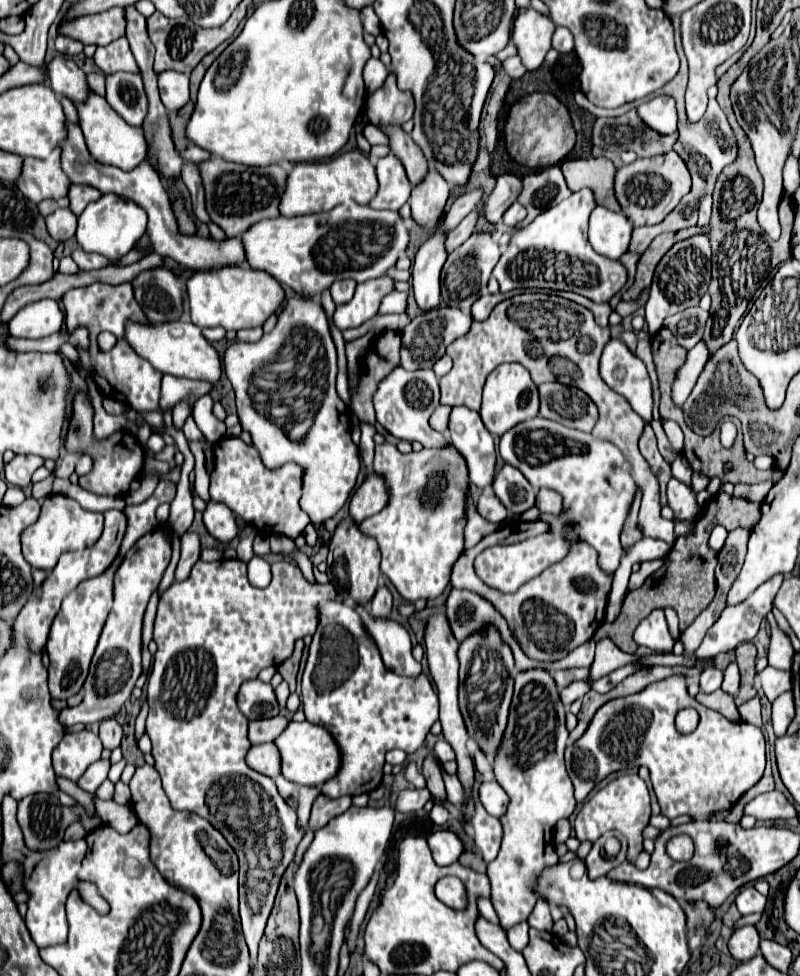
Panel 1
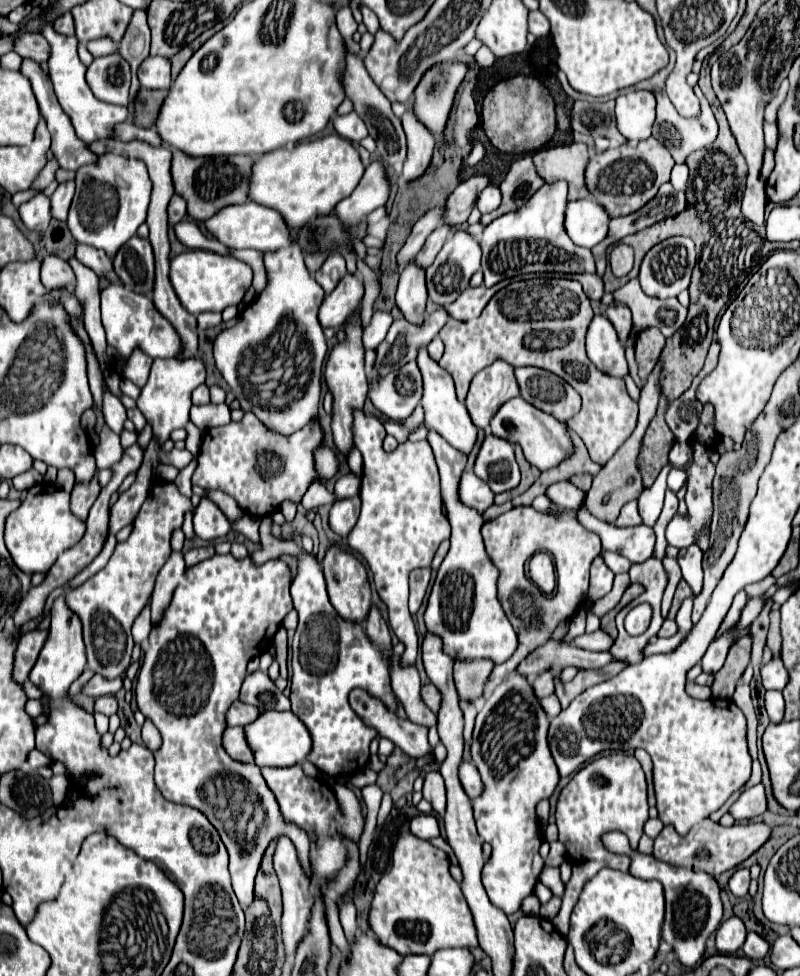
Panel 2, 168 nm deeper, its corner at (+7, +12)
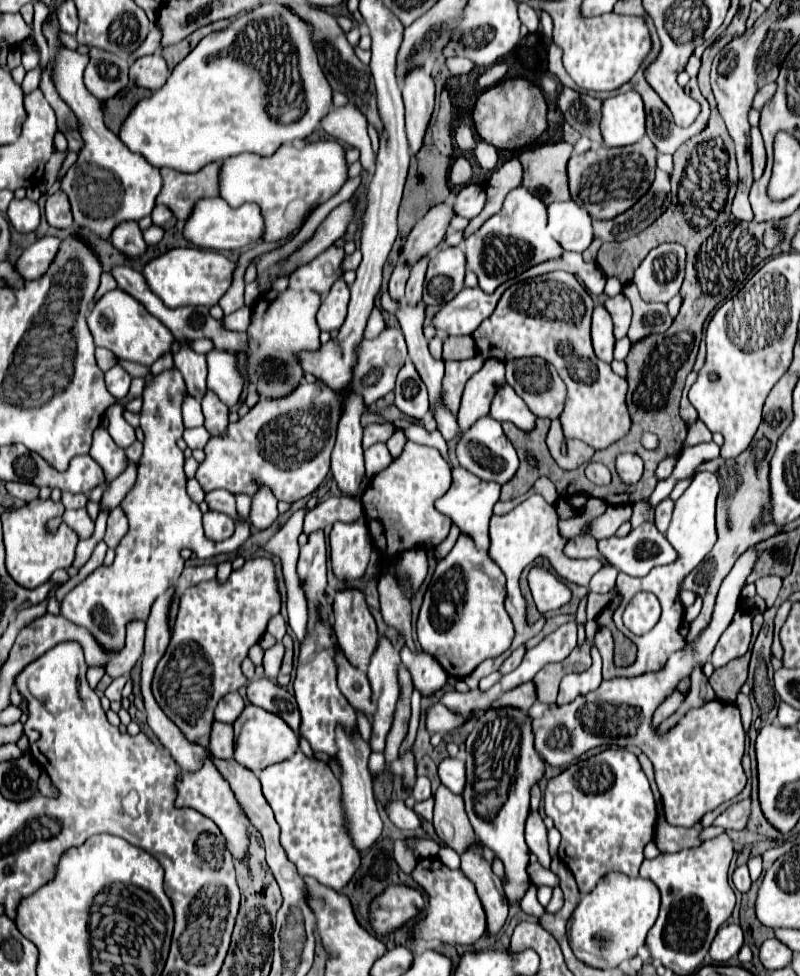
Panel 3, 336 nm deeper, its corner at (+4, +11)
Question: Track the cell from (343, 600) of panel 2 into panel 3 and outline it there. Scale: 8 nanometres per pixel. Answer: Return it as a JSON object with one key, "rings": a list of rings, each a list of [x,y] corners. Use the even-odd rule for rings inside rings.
{"rings":[[[343,589],[335,593],[333,629],[351,665],[365,667],[375,651],[379,635],[361,589]]]}

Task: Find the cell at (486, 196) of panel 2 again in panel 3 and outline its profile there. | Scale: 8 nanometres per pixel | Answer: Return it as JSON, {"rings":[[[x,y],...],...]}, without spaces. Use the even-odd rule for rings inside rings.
{"rings":[[[467,185],[457,193],[457,197],[453,201],[453,209],[461,217],[473,219],[483,211],[485,201],[487,201],[487,195],[481,185]]]}

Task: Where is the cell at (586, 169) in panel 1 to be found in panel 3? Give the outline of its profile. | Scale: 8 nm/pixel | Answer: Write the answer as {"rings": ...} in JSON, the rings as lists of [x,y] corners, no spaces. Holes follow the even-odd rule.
{"rings":[[[561,141],[555,145],[543,145],[537,149],[523,151],[519,161],[523,163],[527,179],[523,187],[531,189],[545,197],[545,201],[569,201],[569,177],[567,177],[567,163],[573,155],[573,145]]]}

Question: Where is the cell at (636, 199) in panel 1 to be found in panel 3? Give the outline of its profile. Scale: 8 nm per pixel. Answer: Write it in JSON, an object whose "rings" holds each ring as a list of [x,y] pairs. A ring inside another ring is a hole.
{"rings":[[[649,137],[627,147],[599,147],[583,155],[573,155],[567,167],[571,199],[583,205],[593,219],[613,219],[631,209],[655,181],[657,147]]]}

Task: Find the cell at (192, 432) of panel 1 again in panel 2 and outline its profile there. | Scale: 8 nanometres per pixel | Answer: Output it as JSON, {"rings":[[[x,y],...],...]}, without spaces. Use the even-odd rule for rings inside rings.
{"rings":[[[190,422],[186,424],[186,431],[187,437],[185,440],[185,447],[193,455],[196,455],[200,451],[204,432],[200,430],[197,426],[194,426],[194,424],[190,424]]]}

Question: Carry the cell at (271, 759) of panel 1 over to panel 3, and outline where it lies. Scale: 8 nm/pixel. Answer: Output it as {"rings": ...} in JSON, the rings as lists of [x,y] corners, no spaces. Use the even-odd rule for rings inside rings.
{"rings":[[[215,721],[213,731],[211,731],[211,751],[217,759],[231,761],[235,753],[235,731],[233,725],[219,723]]]}

